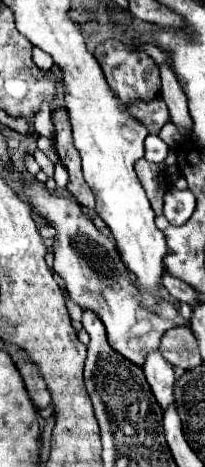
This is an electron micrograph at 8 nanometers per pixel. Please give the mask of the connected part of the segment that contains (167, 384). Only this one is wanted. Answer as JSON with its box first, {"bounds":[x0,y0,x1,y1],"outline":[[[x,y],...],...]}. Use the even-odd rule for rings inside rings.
{"bounds":[143,350,175,410],"outline":[[[155,350],[147,356],[143,372],[147,376],[151,390],[153,390],[155,400],[159,402],[159,406],[163,410],[167,410],[167,406],[173,404],[173,382],[175,382],[173,366],[161,356],[159,350]]]}

